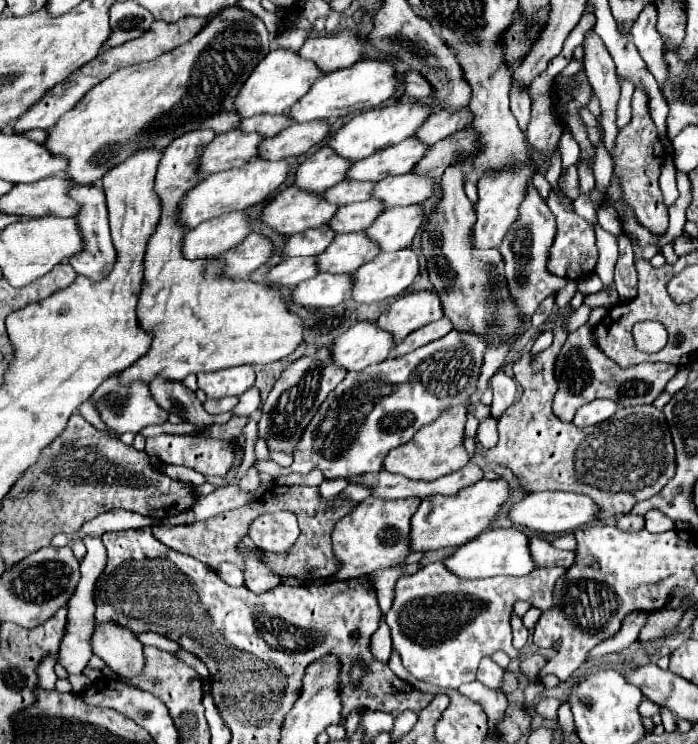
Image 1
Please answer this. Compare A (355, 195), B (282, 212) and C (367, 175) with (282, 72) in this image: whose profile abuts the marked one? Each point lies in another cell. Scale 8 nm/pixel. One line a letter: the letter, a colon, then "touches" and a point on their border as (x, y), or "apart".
A: apart
B: apart
C: apart

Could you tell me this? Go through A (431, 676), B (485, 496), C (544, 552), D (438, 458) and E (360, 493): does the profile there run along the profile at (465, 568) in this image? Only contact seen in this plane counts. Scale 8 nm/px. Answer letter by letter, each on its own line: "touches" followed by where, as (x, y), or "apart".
A: touches (486, 577)
B: touches (468, 541)
C: touches (530, 553)
D: apart
E: apart

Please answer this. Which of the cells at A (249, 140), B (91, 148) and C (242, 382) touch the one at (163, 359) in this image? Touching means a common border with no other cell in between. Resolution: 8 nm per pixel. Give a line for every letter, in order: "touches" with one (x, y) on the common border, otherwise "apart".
A: touches (200, 153)
B: touches (186, 133)
C: touches (225, 367)

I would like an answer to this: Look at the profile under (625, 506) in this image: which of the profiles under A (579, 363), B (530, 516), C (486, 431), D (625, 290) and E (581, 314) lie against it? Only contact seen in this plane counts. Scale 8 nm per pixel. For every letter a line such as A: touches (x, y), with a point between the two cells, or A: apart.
A: touches (557, 384)
B: touches (574, 492)
C: touches (497, 437)
D: apart
E: touches (563, 322)

